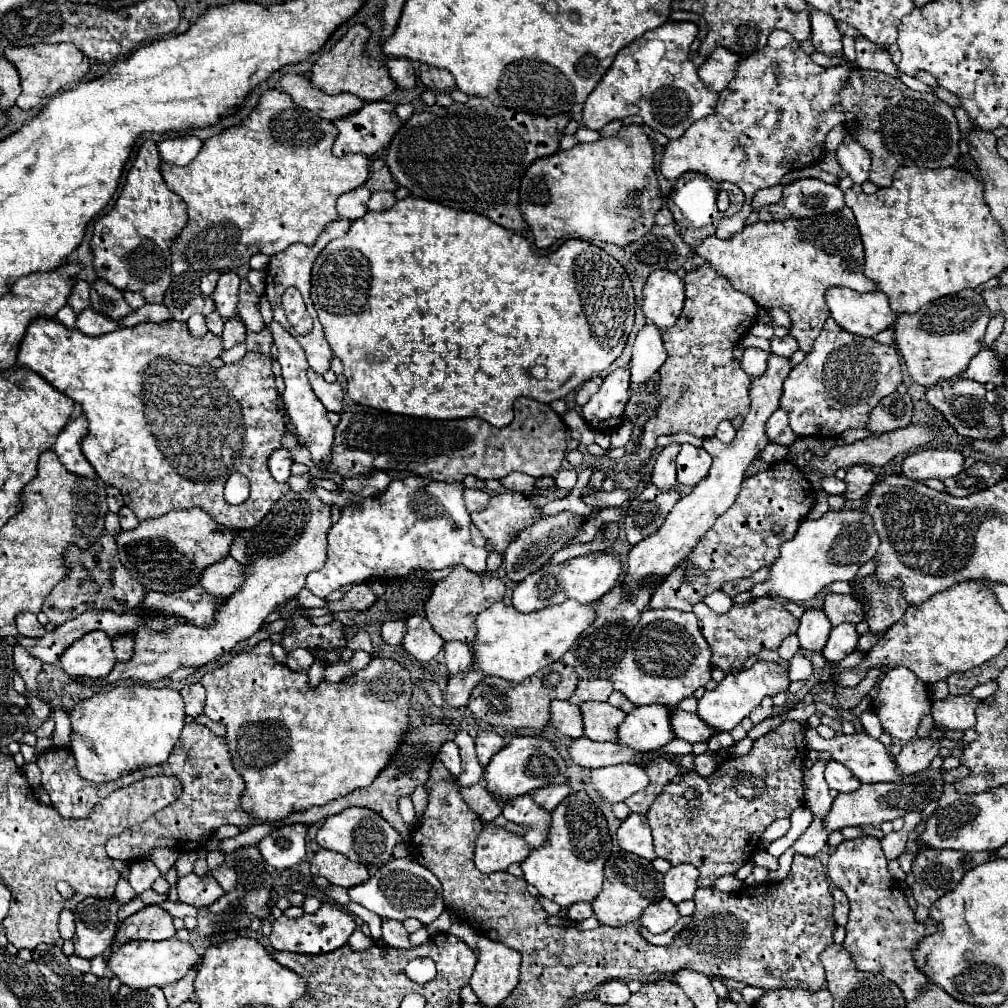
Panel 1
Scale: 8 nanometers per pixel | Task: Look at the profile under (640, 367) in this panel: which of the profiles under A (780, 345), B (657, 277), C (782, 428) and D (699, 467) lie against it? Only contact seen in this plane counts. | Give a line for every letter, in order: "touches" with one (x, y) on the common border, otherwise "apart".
A: apart
B: touches (654, 325)
C: apart
D: apart

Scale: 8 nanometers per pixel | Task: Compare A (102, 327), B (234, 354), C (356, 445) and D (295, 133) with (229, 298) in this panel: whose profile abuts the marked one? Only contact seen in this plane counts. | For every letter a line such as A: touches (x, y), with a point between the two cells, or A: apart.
A: apart
B: apart
C: apart
D: touches (228, 270)

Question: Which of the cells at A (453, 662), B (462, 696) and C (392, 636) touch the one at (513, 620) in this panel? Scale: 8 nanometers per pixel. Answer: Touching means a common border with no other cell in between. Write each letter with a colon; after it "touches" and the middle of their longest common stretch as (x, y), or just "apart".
A: touches (471, 654)
B: touches (478, 669)
C: apart

